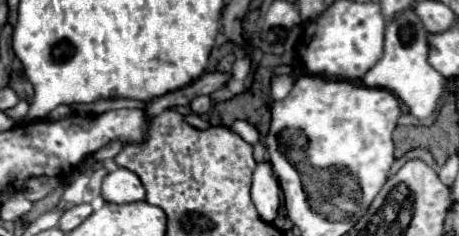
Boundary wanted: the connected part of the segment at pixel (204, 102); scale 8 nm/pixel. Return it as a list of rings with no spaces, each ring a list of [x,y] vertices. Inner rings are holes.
[[[196,96],[192,102],[190,102],[190,106],[192,106],[192,112],[194,114],[206,114],[208,110],[210,110],[210,96]]]

